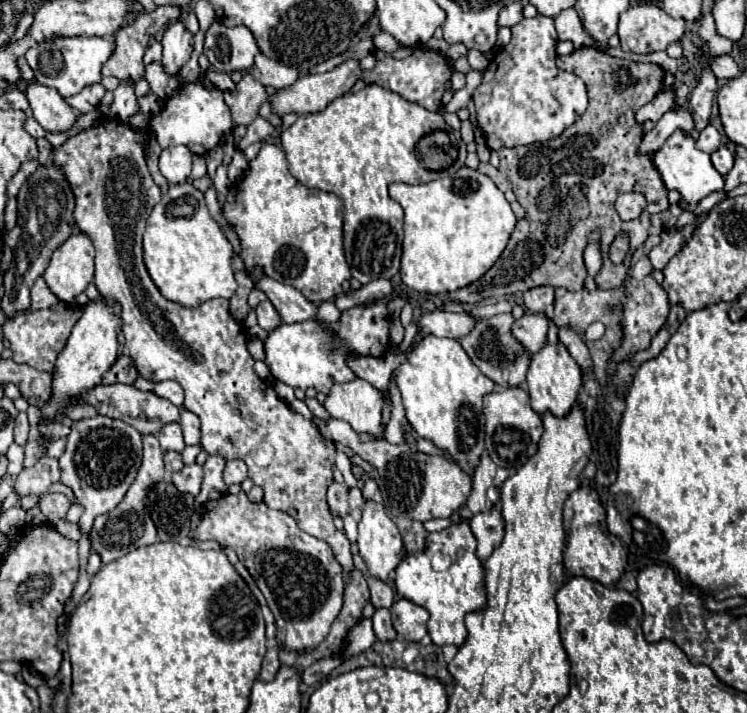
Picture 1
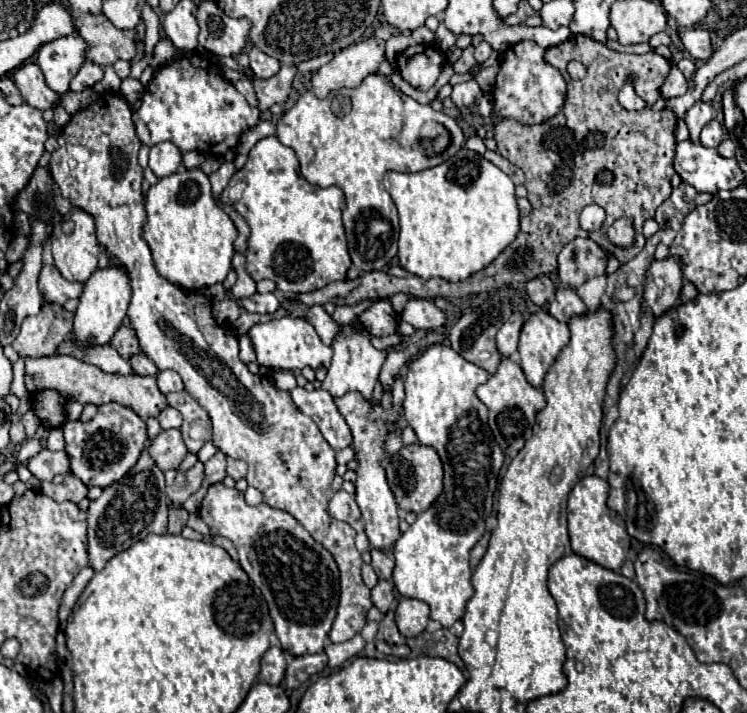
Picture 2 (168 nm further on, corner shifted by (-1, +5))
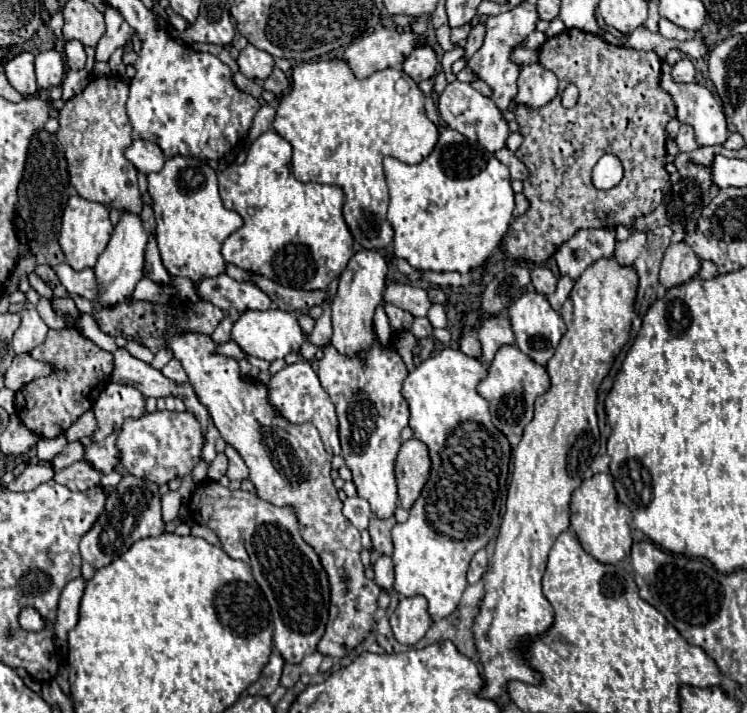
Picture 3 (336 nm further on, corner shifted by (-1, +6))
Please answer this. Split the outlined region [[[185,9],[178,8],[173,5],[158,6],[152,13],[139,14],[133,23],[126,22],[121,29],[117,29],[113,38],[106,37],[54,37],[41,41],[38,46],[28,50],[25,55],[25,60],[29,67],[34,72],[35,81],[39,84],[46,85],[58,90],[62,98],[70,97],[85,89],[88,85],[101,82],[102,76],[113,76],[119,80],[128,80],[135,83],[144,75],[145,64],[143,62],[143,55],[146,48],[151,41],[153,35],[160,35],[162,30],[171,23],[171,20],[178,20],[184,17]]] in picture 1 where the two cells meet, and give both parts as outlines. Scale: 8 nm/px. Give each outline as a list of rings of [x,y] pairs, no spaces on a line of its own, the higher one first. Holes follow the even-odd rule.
[[[173,5],[158,6],[152,13],[139,14],[133,23],[126,22],[121,29],[117,29],[114,33],[114,51],[112,55],[106,60],[106,64],[102,66],[102,76],[113,76],[119,80],[128,80],[135,83],[144,75],[145,64],[143,62],[143,55],[146,48],[151,41],[153,35],[160,35],[162,30],[171,23],[171,20],[178,20],[184,17],[185,9],[178,8]]]
[[[54,37],[41,41],[38,46],[28,50],[25,55],[25,60],[29,67],[34,72],[35,81],[39,84],[46,85],[58,90],[62,98],[70,97],[85,89],[88,85],[101,82],[102,66],[106,64],[106,60],[114,51],[113,38],[106,37]]]

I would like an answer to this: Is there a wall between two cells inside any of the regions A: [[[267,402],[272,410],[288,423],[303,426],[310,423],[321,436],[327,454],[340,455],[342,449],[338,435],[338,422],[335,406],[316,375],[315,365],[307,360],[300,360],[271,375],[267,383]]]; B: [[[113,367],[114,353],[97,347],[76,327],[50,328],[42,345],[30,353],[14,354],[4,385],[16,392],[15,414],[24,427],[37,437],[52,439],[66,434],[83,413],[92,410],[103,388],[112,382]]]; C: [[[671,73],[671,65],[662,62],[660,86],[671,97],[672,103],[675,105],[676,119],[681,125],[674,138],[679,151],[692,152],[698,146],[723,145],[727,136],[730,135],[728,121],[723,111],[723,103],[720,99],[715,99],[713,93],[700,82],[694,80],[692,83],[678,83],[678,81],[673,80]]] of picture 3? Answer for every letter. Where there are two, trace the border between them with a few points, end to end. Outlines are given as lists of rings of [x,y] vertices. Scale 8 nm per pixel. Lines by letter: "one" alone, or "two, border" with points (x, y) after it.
A: one
B: two, border (30, 353), (32, 358), (45, 362), (50, 370), (46, 375), (23, 384), (16, 392)
C: two, border (681, 125), (683, 123), (686, 124), (692, 130), (697, 146)

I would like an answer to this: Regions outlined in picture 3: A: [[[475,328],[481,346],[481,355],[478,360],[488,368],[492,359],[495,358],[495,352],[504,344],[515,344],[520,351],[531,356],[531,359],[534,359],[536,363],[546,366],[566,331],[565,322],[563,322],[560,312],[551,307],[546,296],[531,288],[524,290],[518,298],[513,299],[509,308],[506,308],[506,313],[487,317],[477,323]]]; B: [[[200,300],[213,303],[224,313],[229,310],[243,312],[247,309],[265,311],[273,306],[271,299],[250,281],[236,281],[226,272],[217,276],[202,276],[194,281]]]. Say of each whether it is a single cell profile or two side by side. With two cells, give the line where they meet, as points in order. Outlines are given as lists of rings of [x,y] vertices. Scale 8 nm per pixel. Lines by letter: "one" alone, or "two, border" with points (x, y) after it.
A: two, border (506, 312), (510, 320), (514, 343)
B: one

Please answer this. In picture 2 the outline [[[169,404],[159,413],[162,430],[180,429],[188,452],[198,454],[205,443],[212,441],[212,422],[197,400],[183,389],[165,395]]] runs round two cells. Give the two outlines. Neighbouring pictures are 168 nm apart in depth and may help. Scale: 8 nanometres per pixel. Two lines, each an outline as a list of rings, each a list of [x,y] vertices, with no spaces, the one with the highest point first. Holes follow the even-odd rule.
[[[183,389],[165,395],[169,406],[182,415],[180,432],[188,452],[198,454],[205,443],[212,441],[212,422],[197,400]]]
[[[169,406],[159,413],[157,421],[159,422],[162,430],[181,429],[183,422],[182,415],[178,410]]]

